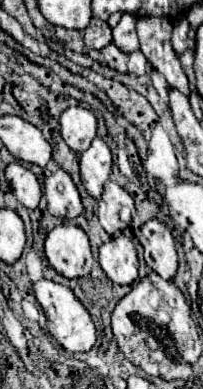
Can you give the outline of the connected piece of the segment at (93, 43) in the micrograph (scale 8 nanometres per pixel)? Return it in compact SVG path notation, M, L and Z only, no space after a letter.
M97 17L91 19L91 23L85 29L85 45L91 49L103 49L105 45L111 43L111 27L107 21L101 21Z

